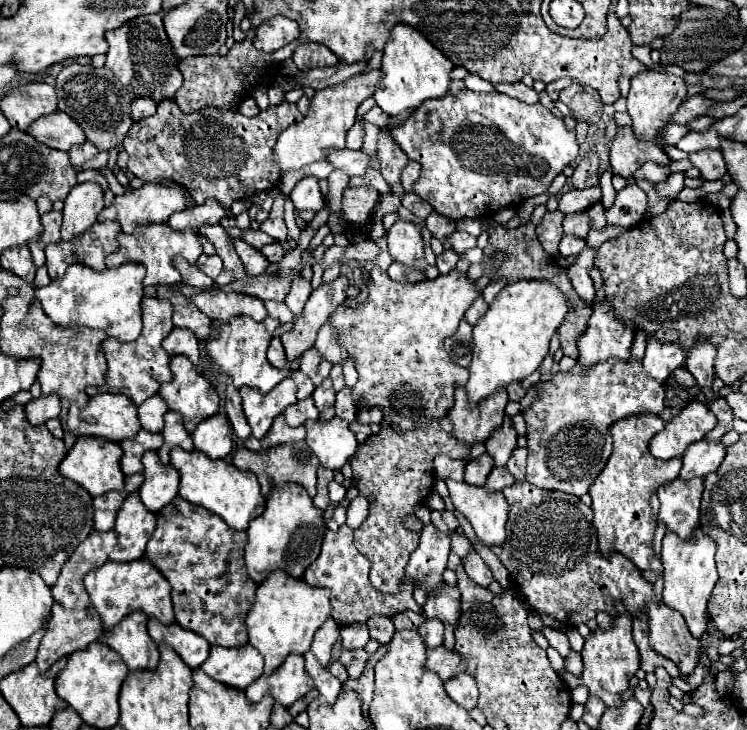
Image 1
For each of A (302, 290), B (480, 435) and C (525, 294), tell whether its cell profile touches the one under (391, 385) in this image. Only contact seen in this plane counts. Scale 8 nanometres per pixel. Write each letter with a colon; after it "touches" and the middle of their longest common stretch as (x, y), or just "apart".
A: apart
B: touches (454, 399)
C: touches (468, 375)

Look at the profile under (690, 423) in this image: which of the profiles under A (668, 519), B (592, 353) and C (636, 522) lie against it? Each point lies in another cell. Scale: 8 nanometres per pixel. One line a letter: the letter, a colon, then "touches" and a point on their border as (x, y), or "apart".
A: apart
B: apart
C: touches (651, 452)

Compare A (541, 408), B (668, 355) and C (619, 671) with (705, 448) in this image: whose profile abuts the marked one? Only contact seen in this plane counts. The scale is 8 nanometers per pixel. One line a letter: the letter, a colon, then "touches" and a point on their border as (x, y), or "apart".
A: apart
B: apart
C: apart

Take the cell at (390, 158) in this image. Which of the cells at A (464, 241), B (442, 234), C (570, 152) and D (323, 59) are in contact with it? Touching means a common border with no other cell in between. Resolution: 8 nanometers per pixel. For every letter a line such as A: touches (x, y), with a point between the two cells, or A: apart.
A: apart
B: apart
C: touches (398, 145)
D: apart

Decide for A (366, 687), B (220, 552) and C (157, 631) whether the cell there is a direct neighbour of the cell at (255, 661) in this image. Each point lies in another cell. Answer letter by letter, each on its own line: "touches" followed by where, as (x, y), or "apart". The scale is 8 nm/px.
A: apart
B: touches (230, 647)
C: touches (207, 657)

